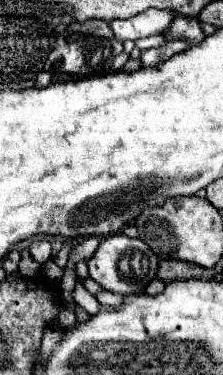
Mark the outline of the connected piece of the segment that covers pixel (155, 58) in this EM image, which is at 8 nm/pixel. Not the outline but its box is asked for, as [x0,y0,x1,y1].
[141,40,191,66]

